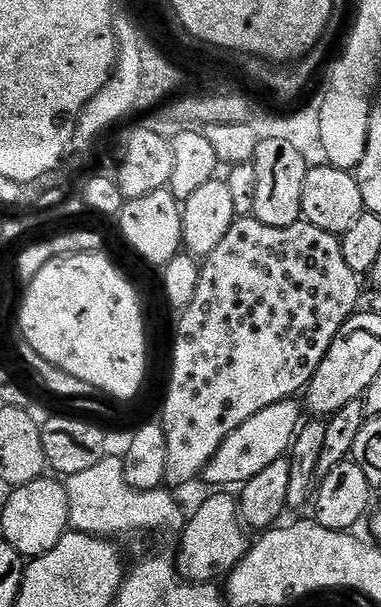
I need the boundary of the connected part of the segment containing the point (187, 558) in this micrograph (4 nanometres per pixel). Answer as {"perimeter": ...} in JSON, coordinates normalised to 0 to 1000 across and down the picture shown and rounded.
{"perimeter":[[[572,807],[564,817],[551,817],[509,845],[486,858],[488,871],[478,876],[478,891],[467,896],[467,916],[462,914],[462,928],[467,932],[467,946],[483,956],[496,956],[514,962],[546,962],[572,959],[585,954],[601,942],[630,928],[640,919],[651,901],[648,871],[640,868],[638,852],[630,848],[630,830],[622,822],[614,824],[601,817],[601,809]]]}

